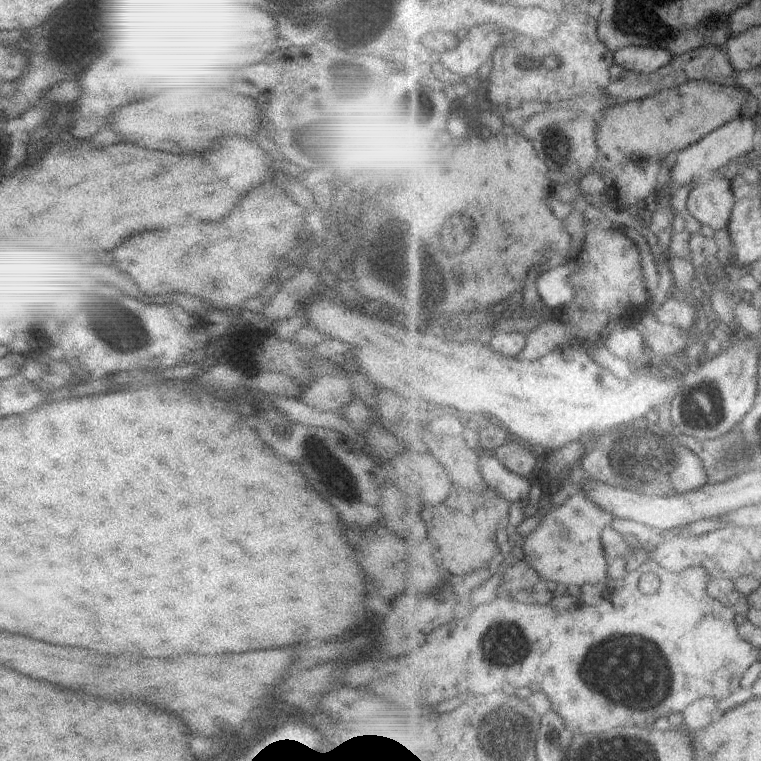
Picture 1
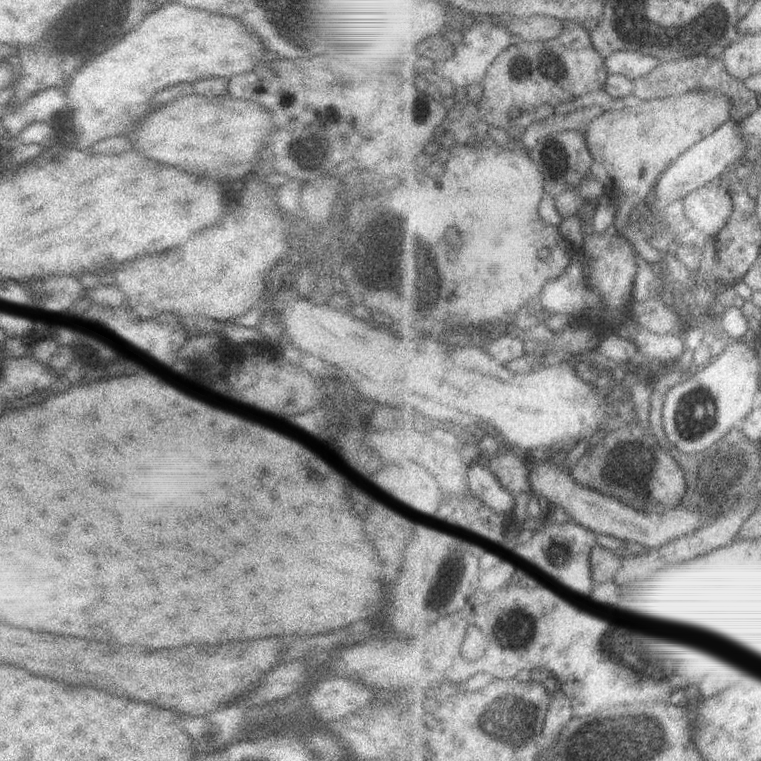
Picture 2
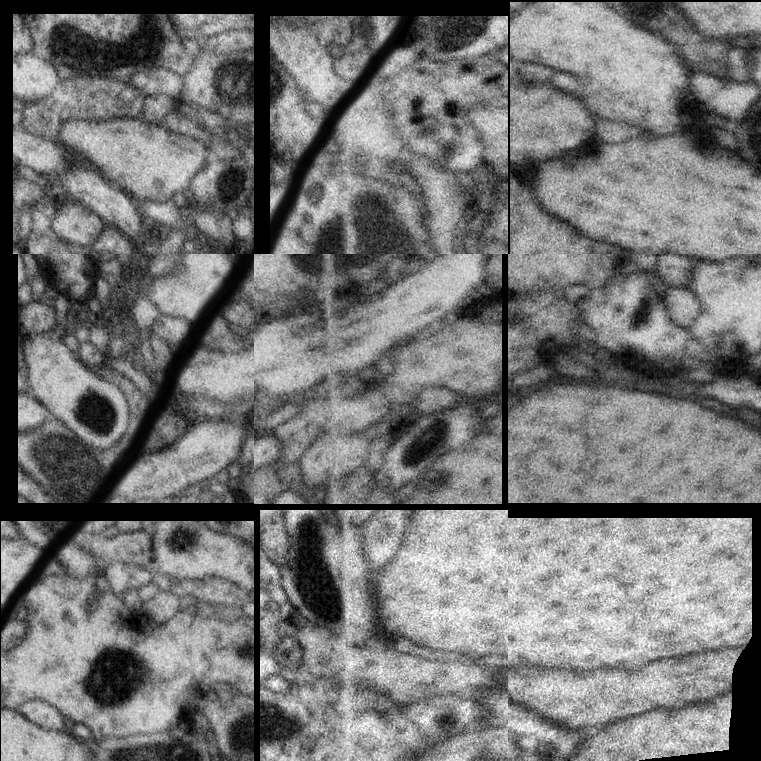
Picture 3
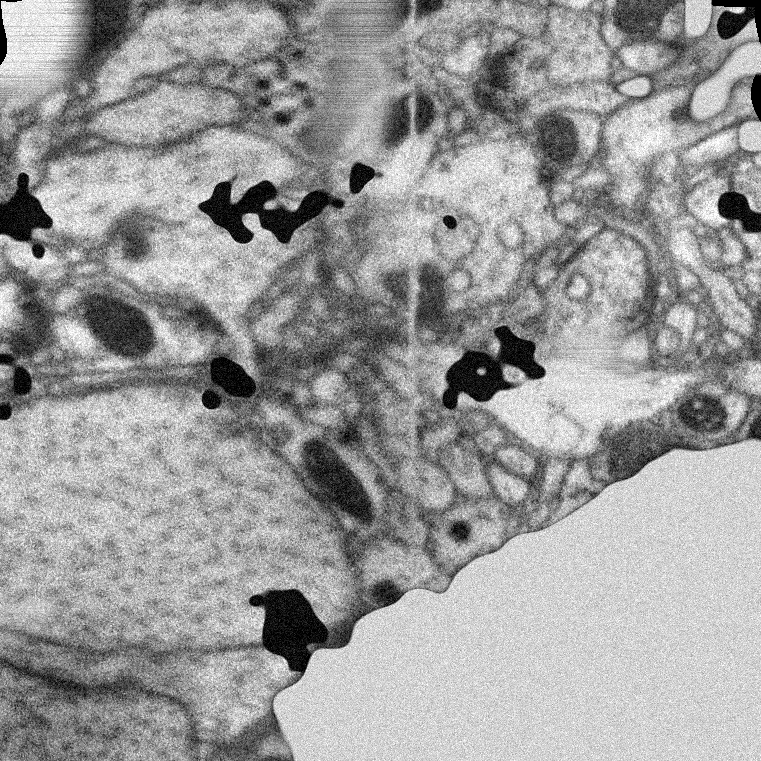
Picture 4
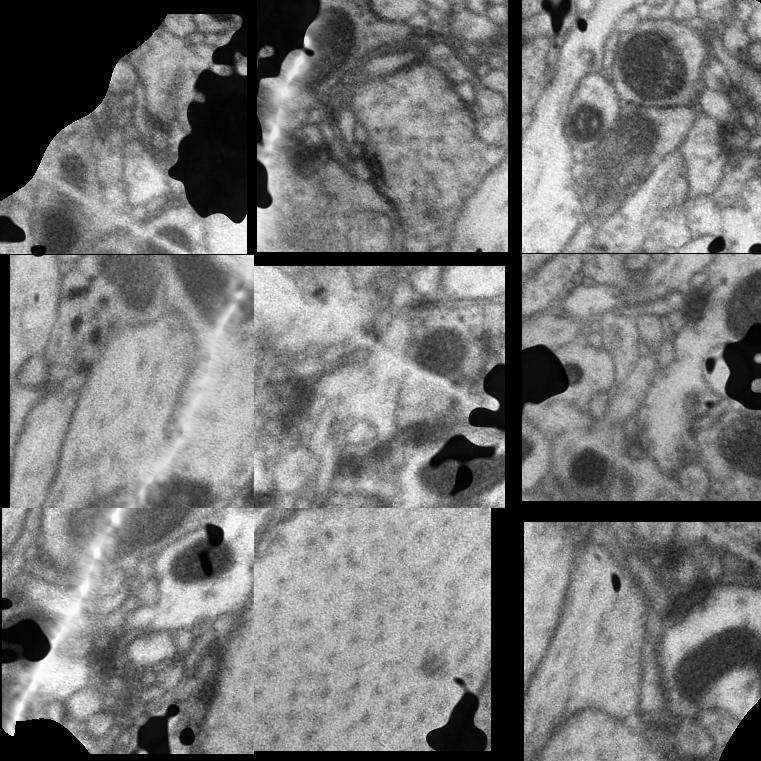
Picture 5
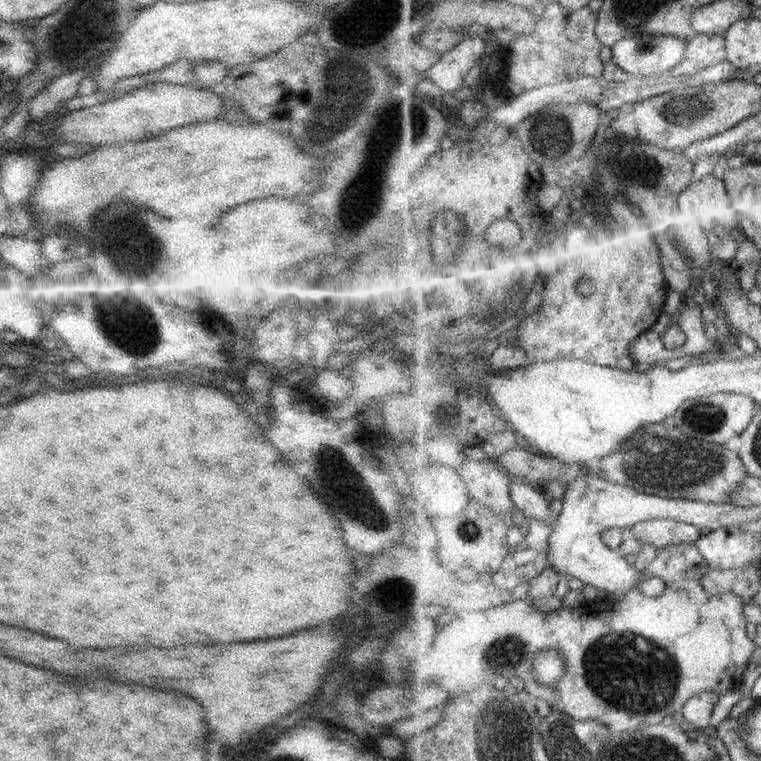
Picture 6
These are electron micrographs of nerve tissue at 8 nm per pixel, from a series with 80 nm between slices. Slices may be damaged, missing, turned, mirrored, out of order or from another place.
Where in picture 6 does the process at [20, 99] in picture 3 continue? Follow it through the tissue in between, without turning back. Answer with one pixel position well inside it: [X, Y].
[752, 42]

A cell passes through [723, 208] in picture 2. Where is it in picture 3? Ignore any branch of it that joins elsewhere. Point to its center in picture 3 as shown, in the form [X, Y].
[74, 224]

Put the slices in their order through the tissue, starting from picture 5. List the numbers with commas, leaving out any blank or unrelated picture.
5, 6, 4, 1, 2, 3

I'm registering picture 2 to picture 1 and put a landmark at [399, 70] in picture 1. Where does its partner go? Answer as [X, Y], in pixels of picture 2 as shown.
[395, 78]

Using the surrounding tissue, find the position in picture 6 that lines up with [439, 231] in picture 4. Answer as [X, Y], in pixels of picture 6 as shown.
[432, 232]

